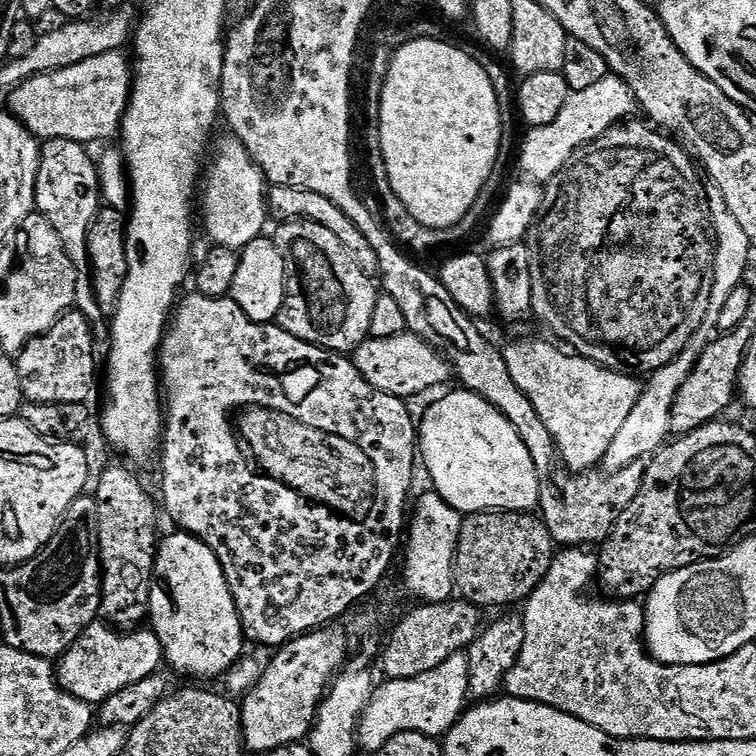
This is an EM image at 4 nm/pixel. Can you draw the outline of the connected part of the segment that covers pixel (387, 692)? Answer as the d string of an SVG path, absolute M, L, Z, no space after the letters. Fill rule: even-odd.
M456 652L442 666L434 666L434 670L426 670L426 674L418 674L418 678L406 678L405 680L385 679L384 685L377 687L364 713L361 715L357 726L356 739L359 747L372 754L378 754L390 738L394 738L403 732L421 732L433 738L443 738L460 719L469 703L468 694L468 658L464 652Z

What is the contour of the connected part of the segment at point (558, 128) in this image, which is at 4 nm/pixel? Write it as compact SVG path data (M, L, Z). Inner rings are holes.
M611 74L602 78L598 86L572 92L566 106L562 108L562 114L558 114L554 122L538 126L527 133L529 136L520 148L520 168L525 172L523 175L532 182L554 179L560 171L563 173L569 167L577 153L602 138L614 125L627 121L637 108L636 95L628 89L628 83Z

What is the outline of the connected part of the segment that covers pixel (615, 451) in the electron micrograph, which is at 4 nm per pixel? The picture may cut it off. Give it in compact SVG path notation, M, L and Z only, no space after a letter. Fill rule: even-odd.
M709 183L707 190L716 253L714 254L714 286L710 290L710 305L706 310L706 318L703 319L702 326L698 328L694 337L676 356L676 359L668 363L666 367L660 367L659 370L651 373L647 379L649 381L645 381L638 402L635 403L629 417L626 418L625 425L618 430L617 437L611 442L610 449L601 460L600 466L605 475L612 475L634 461L644 460L655 455L667 443L672 432L672 410L678 390L682 388L693 372L702 350L715 339L719 331L717 324L719 316L722 314L722 306L726 306L730 294L734 294L734 290L738 290L745 283L744 275L748 272L748 263L752 260L754 245L750 242L746 230L742 230L738 218L734 218L734 214L730 214L730 206L726 206L726 202L722 198L722 190L718 190L718 186L714 183Z

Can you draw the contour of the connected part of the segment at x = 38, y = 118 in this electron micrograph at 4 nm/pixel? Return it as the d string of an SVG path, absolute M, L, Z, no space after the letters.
M123 51L98 54L98 58L86 58L78 66L66 66L66 70L54 70L46 74L31 76L17 88L11 89L8 100L11 115L15 116L37 140L57 140L66 138L85 146L92 146L95 140L108 140L121 131L124 112L128 108L128 98L132 95L134 68L124 57Z

